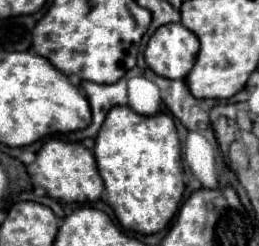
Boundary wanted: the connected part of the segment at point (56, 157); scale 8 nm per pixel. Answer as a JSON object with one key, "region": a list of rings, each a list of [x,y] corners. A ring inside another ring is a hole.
{"region":[[[49,139],[37,153],[37,159],[31,165],[27,165],[27,173],[35,187],[43,187],[47,195],[57,201],[85,205],[85,203],[99,201],[103,195],[103,181],[99,177],[95,157],[81,143]]]}

